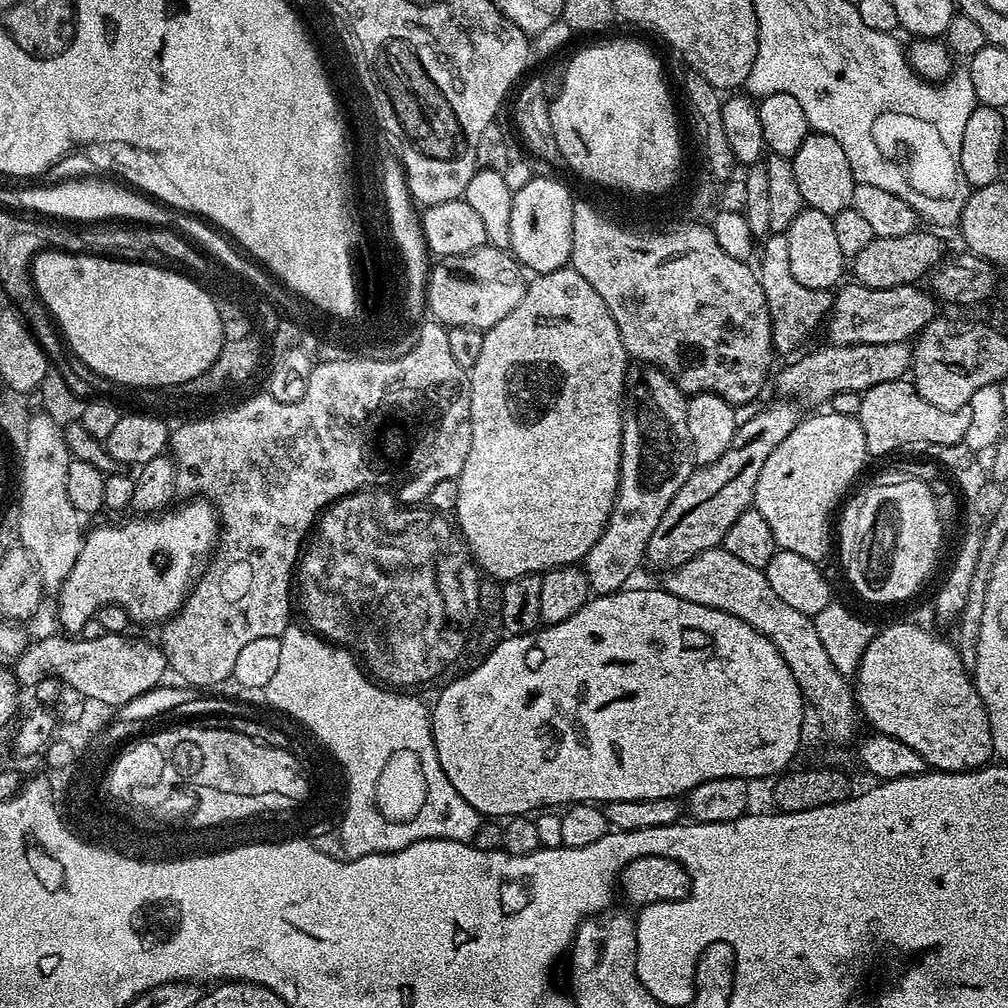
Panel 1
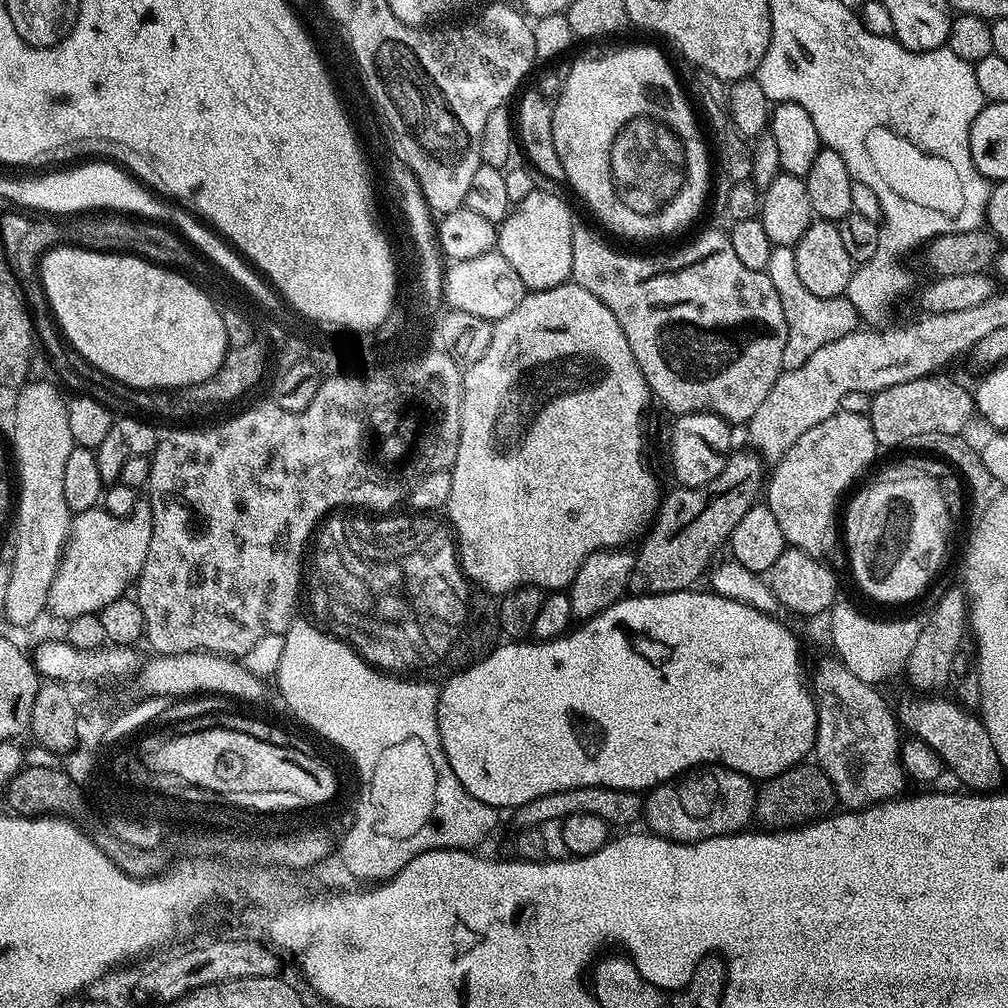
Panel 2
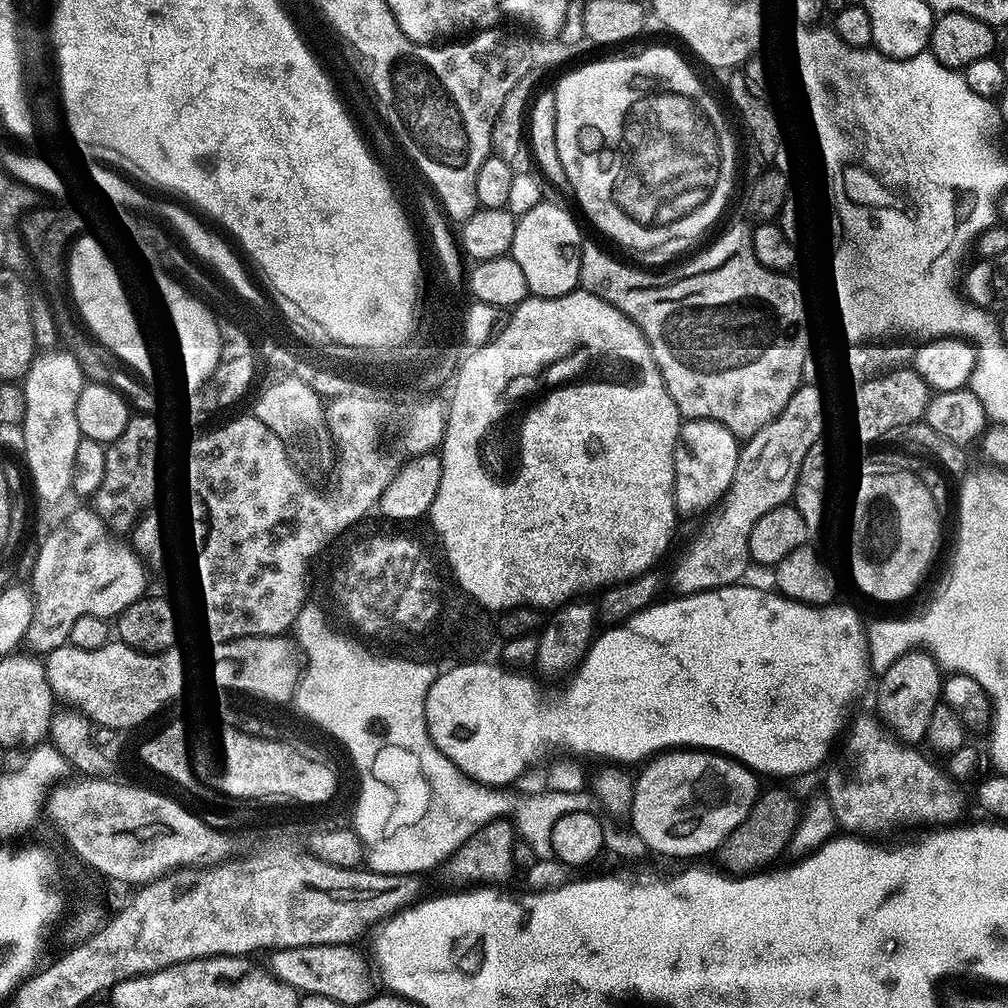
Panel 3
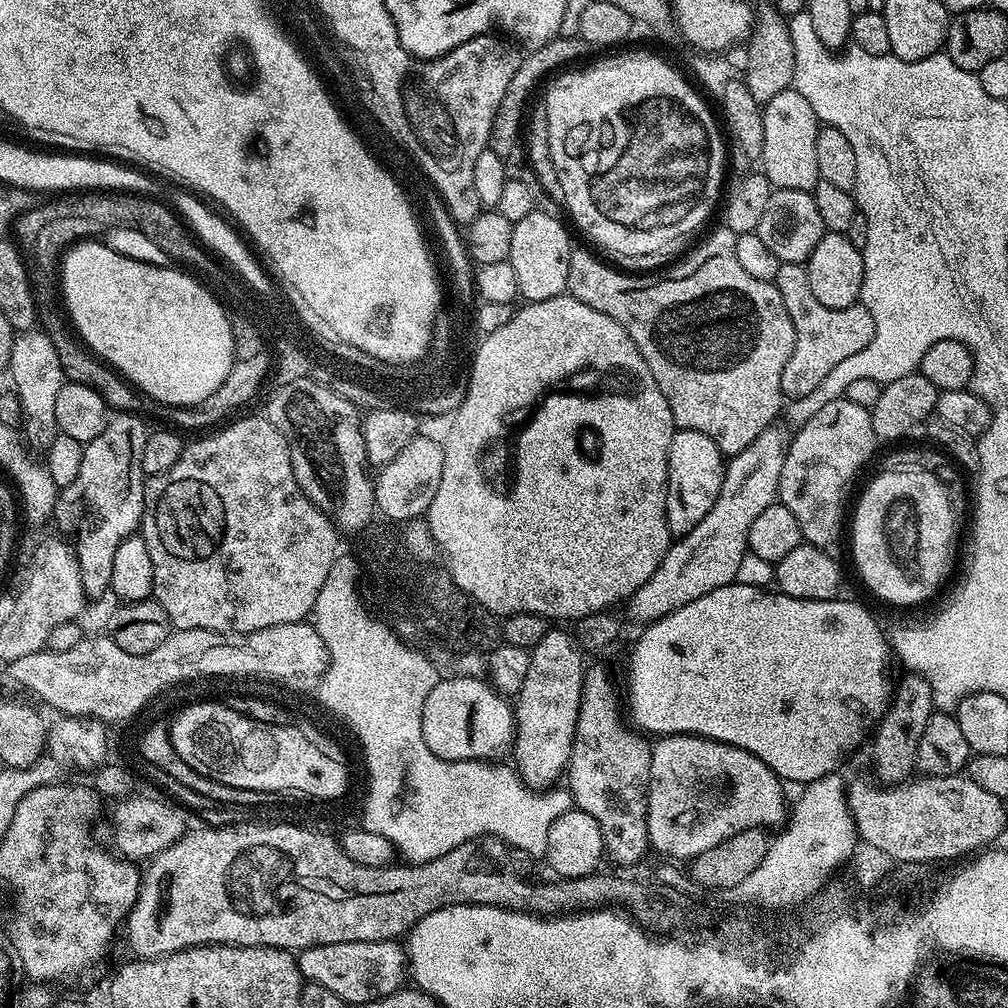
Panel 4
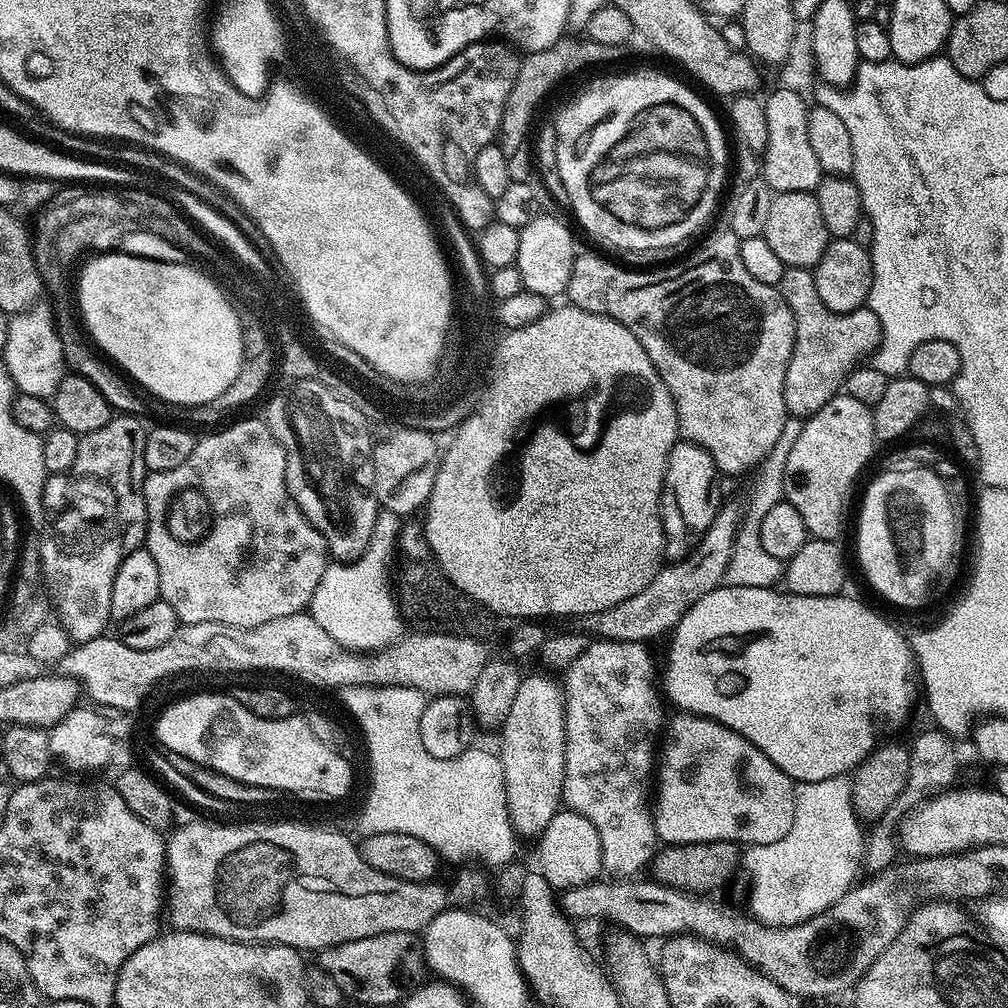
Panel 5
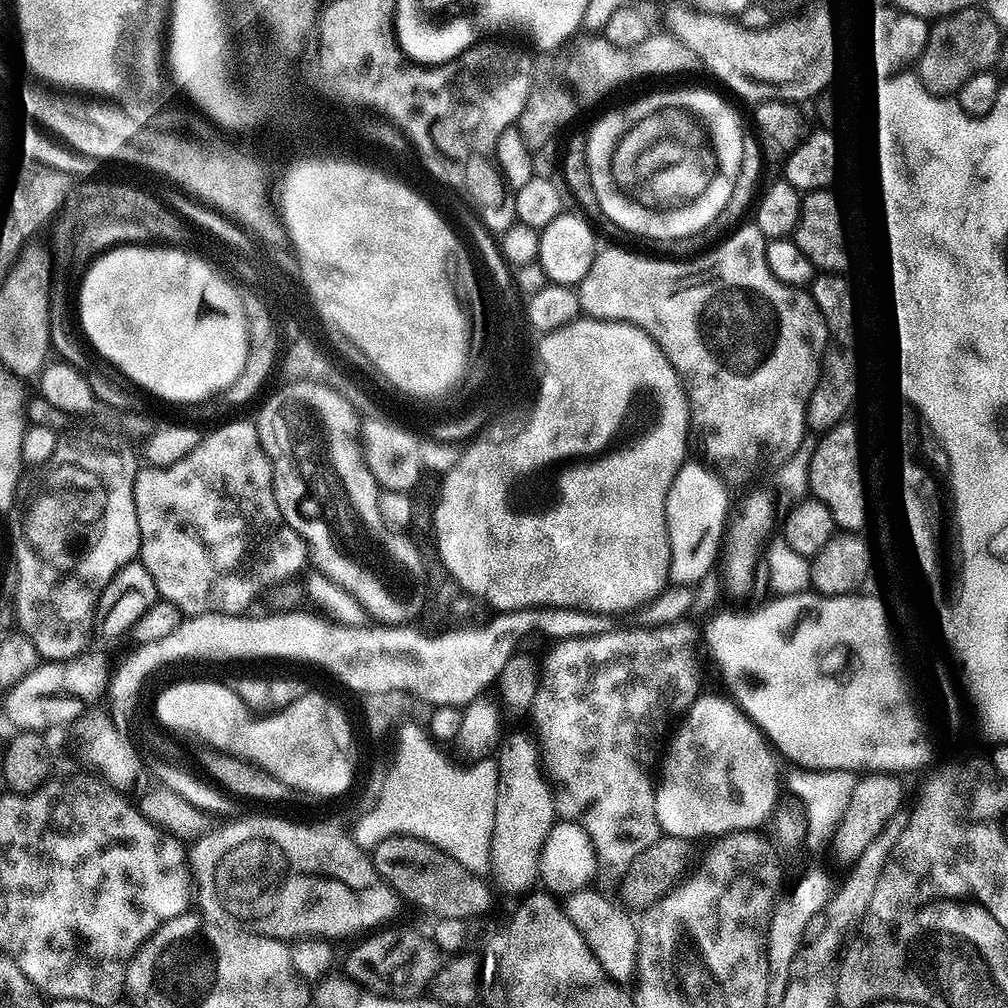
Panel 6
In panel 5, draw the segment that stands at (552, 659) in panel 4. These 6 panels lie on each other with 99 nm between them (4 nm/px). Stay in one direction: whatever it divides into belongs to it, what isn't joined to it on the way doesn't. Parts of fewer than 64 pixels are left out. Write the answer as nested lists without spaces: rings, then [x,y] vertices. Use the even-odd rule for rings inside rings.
[[[525,675],[498,735],[498,755],[502,762],[512,830],[520,838],[539,837],[550,818],[562,808],[566,766],[563,687],[548,676]]]

